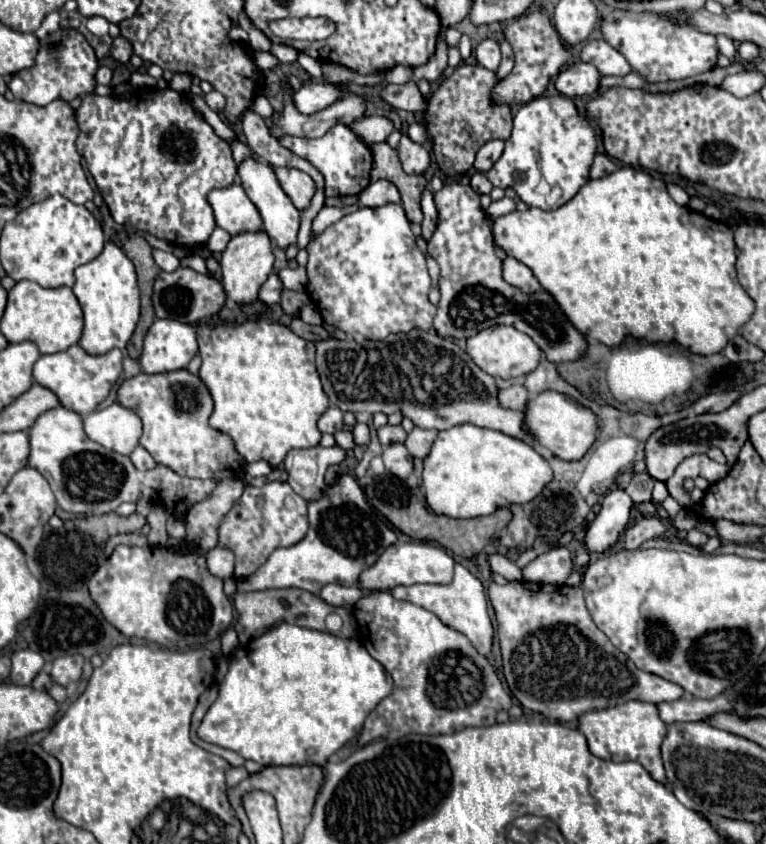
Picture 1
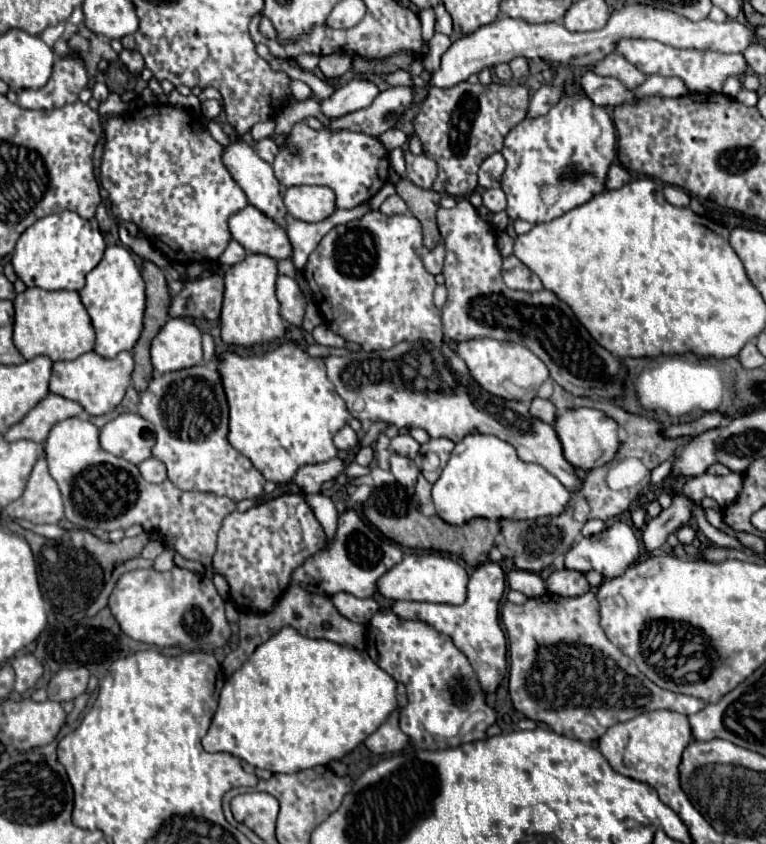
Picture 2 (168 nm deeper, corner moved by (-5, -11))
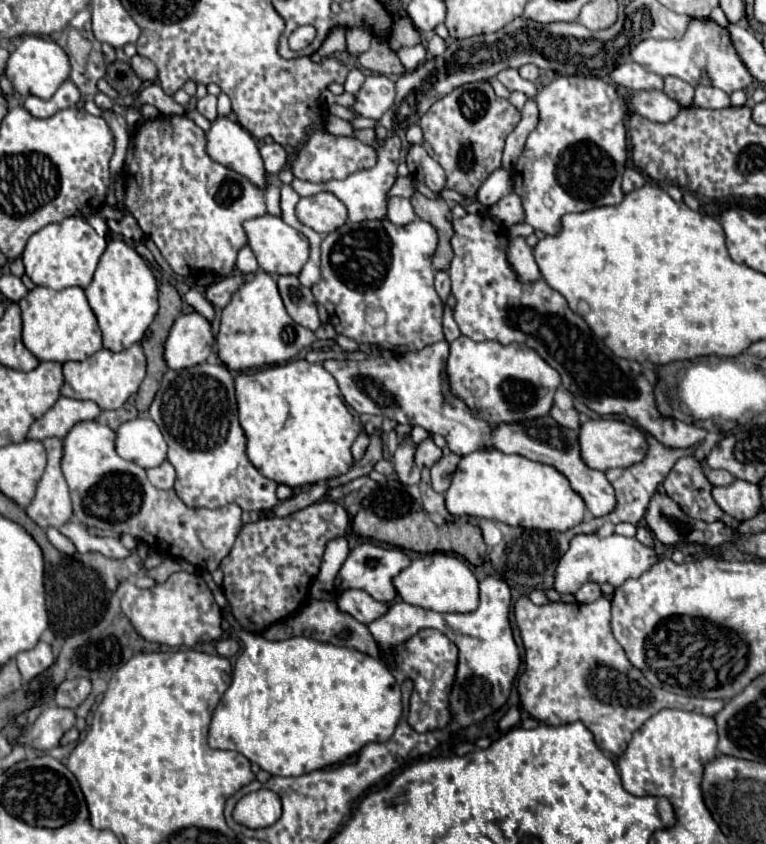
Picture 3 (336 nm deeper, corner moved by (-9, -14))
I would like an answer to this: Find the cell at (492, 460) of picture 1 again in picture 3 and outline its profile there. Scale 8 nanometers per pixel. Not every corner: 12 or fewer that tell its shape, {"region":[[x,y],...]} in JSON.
{"region":[[499,450],[461,458],[453,516],[565,532],[583,498],[557,468]]}

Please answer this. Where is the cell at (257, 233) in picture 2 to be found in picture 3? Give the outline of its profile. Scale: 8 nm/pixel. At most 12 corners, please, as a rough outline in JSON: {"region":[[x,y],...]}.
{"region":[[279,216],[245,224],[259,268],[299,274],[309,240]]}

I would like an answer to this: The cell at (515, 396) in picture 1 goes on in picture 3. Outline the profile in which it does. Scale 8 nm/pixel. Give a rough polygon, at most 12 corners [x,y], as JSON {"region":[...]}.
{"region":[[553,406],[553,416],[561,426],[579,430],[577,410],[559,410]]}

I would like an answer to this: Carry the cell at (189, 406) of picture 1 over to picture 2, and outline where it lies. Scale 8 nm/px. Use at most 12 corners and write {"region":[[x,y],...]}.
{"region":[[215,367],[155,375],[137,413],[179,489],[233,501],[263,475],[227,441]]}

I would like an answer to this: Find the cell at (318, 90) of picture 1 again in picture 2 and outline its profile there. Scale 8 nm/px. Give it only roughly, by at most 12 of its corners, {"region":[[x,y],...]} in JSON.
{"region":[[353,79],[321,101],[329,119],[373,103],[379,89]]}

